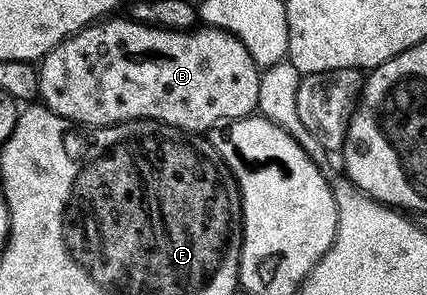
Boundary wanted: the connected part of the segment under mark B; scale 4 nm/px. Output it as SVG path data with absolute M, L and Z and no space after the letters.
M109 16L100 22L93 23L92 26L85 27L78 34L68 38L67 41L61 41L52 52L43 57L39 66L40 93L43 95L43 105L51 112L55 112L73 123L81 126L83 124L85 126L82 127L85 128L114 126L117 122L136 122L138 118L153 118L157 122L166 122L168 126L174 126L176 130L182 132L208 132L230 120L248 118L257 110L259 84L263 70L236 35L230 34L226 30L214 28L197 28L192 32L189 30L167 30L160 26L148 26L142 22L134 22L129 16L117 17L121 16Z

